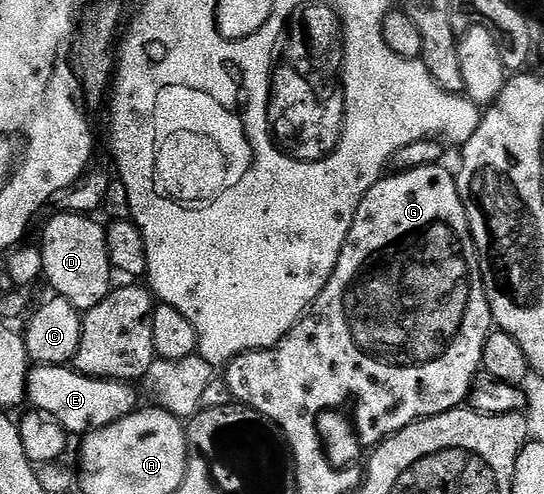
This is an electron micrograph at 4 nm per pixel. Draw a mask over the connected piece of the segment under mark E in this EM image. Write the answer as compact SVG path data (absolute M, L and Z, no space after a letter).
M35 365L27 372L26 402L36 412L54 419L72 436L83 437L92 431L100 431L111 423L123 419L136 410L135 391L130 382L117 379L94 379L82 375L67 365L48 367Z

